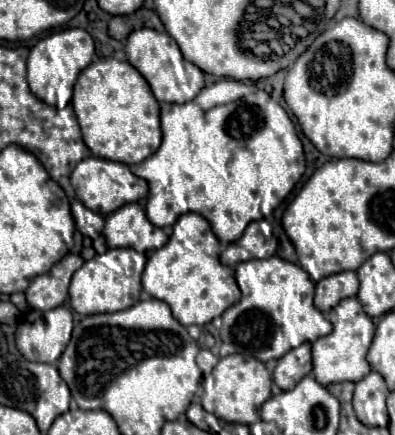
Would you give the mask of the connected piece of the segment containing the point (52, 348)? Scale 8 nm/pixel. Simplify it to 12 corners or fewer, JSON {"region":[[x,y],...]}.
{"region":[[66,307],[28,311],[16,347],[56,363],[72,333]]}

